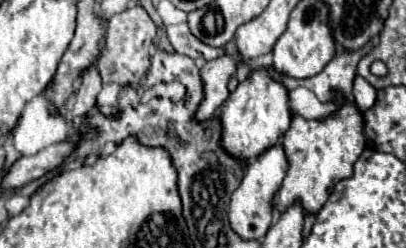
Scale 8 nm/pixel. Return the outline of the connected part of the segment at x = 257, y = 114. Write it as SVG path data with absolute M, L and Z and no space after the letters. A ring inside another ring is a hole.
M258 67L250 71L250 75L228 97L228 101L220 111L220 121L222 121L222 147L230 155L246 163L248 159L258 157L262 151L276 145L290 127L292 111L288 103L288 89L276 79L272 79L266 67Z

